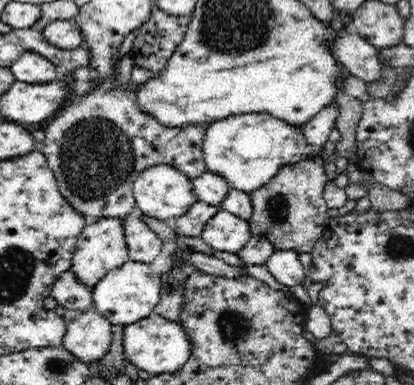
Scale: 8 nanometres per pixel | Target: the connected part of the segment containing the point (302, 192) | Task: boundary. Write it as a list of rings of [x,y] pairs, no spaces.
[[[321,155],[282,167],[273,179],[251,193],[254,207],[249,220],[251,235],[265,235],[274,244],[275,250],[293,249],[299,254],[310,253],[328,223],[330,211],[323,193],[330,182]]]

